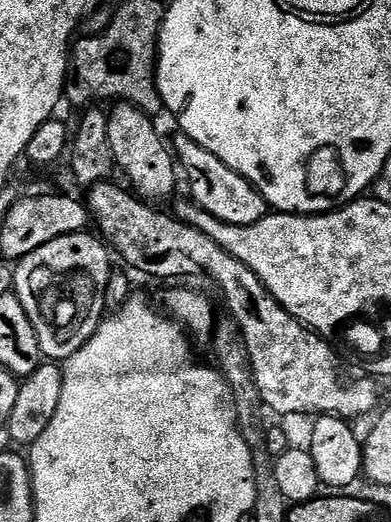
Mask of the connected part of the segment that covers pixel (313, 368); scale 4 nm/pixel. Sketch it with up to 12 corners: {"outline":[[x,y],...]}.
{"outline":[[108,179],[93,225],[147,277],[208,273],[276,415],[374,414],[241,259]]}

